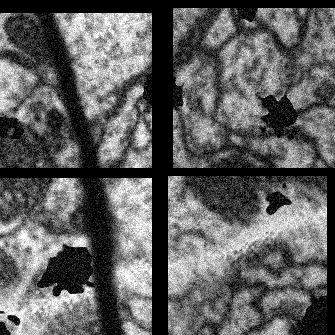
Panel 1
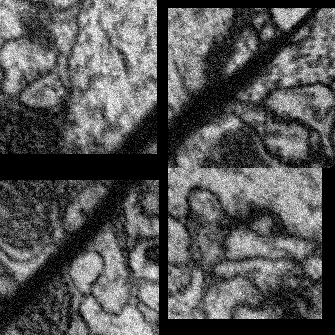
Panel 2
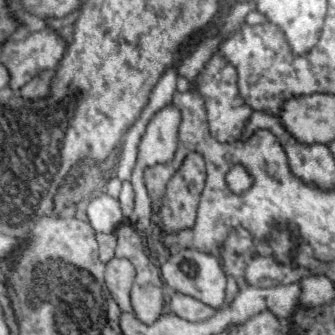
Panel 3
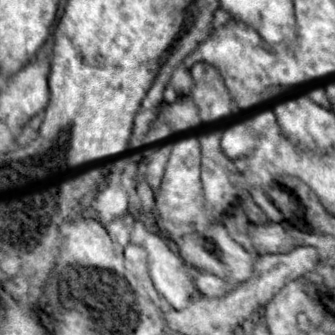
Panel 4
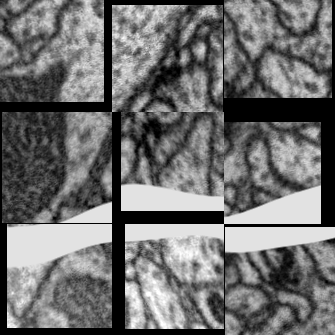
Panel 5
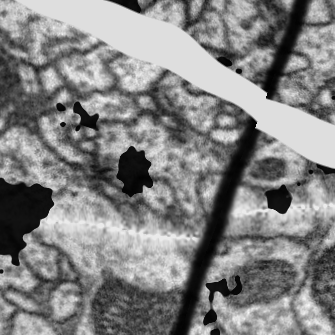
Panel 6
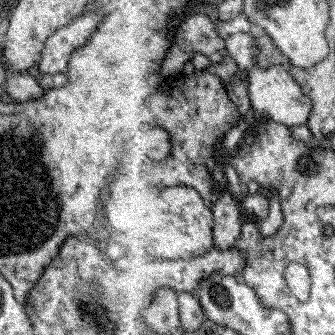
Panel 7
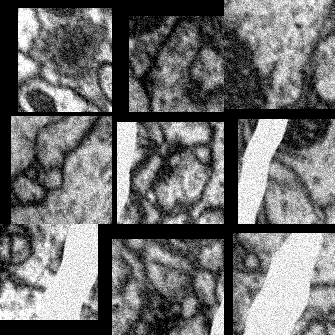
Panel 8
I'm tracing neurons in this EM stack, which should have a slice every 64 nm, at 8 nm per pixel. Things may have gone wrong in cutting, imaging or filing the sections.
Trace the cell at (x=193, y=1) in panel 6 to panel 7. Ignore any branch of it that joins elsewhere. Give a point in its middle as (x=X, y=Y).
(x=302, y=133)

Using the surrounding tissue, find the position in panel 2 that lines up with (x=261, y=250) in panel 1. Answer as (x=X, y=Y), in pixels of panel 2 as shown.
(x=253, y=218)

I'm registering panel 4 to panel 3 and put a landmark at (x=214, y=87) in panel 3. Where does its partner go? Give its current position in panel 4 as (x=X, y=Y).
(x=201, y=95)

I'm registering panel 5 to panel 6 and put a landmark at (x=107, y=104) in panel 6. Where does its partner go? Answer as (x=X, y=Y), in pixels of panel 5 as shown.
(x=232, y=42)

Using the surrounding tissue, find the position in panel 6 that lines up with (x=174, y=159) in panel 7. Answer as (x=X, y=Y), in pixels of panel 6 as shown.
(x=179, y=186)

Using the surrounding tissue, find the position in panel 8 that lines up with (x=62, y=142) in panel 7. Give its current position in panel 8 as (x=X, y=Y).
(x=269, y=12)

